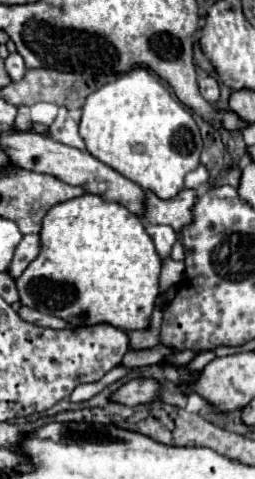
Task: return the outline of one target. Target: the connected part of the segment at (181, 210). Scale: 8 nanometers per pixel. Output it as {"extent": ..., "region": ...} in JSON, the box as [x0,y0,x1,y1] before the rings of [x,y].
{"extent":[143,190,197,230],"region":[[[145,190],[145,208],[143,222],[149,224],[167,224],[175,230],[191,222],[191,206],[197,200],[197,190],[181,190],[177,196],[161,200],[153,192]]]}

